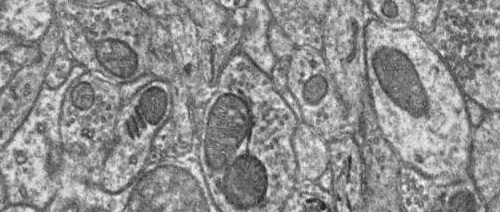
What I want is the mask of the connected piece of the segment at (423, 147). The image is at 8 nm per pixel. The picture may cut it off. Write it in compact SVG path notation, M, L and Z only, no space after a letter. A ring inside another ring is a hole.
M369 18L365 27L365 49L368 90L371 94L372 104L376 113L378 125L384 138L396 152L402 164L411 166L425 176L434 180L465 180L467 177L471 176L471 144L474 128L470 123L467 113L466 96L460 89L456 79L454 78L444 60L434 49L429 46L425 40L425 37L418 33L413 27L408 26L405 29L394 30L389 28L378 18Z

